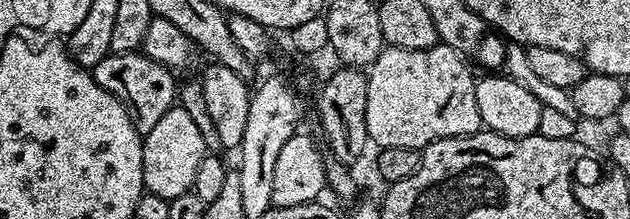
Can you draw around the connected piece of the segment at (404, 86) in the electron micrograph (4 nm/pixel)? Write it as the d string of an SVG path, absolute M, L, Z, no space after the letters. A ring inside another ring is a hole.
M439 43L422 51L410 51L406 47L393 45L385 47L367 70L366 131L369 142L380 149L410 147L422 151L438 139L465 137L471 133L481 132L482 122L476 98L477 78L472 77L464 61L467 60L456 50Z

